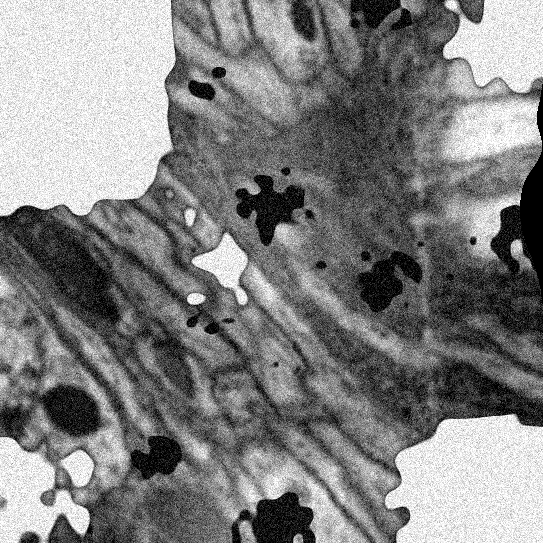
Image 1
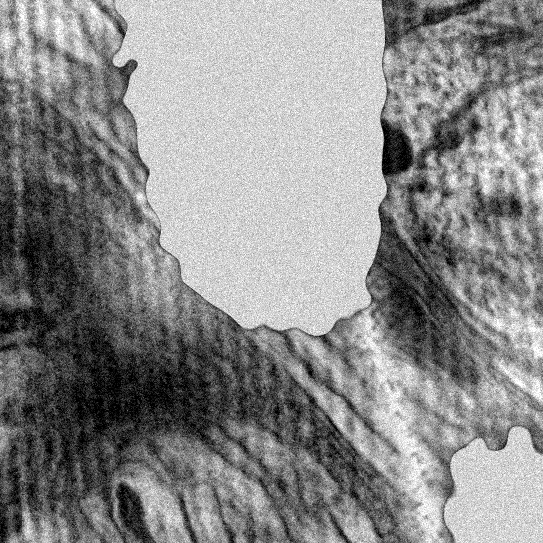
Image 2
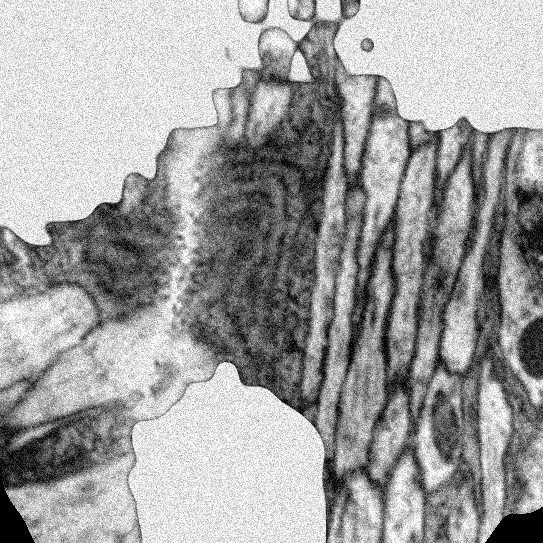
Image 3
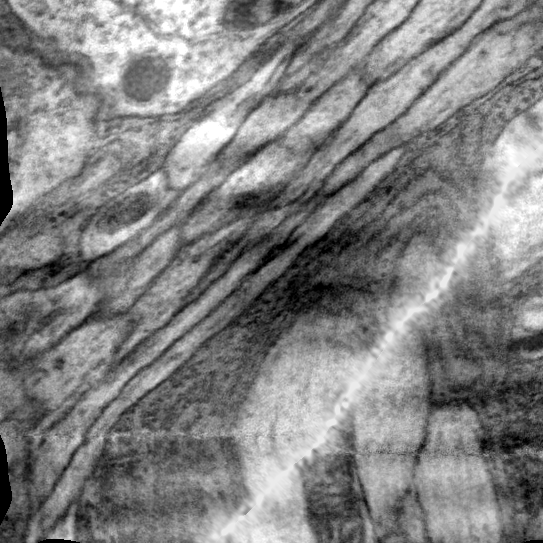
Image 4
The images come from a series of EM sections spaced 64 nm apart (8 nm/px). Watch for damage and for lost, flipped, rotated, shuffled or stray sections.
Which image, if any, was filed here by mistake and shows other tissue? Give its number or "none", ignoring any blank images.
none

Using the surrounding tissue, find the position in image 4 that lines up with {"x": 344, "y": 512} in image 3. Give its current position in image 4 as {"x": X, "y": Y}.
{"x": 128, "y": 336}

